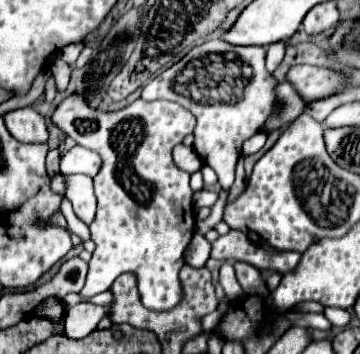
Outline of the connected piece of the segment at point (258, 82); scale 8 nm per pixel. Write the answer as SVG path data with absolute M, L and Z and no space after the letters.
M210 39L210 41L194 47L186 57L182 57L178 63L174 63L170 69L160 73L156 79L152 79L142 89L142 99L146 99L146 101L166 99L166 101L180 103L182 107L192 111L192 115L196 117L192 147L194 147L196 155L216 171L218 183L224 189L230 189L234 183L234 167L236 167L238 157L242 155L242 143L248 137L252 137L254 133L264 131L266 121L280 111L280 109L276 109L276 93L274 93L278 81L264 67L264 57L266 57L264 47L238 47L238 45L230 45L228 41L222 41L222 39Z

